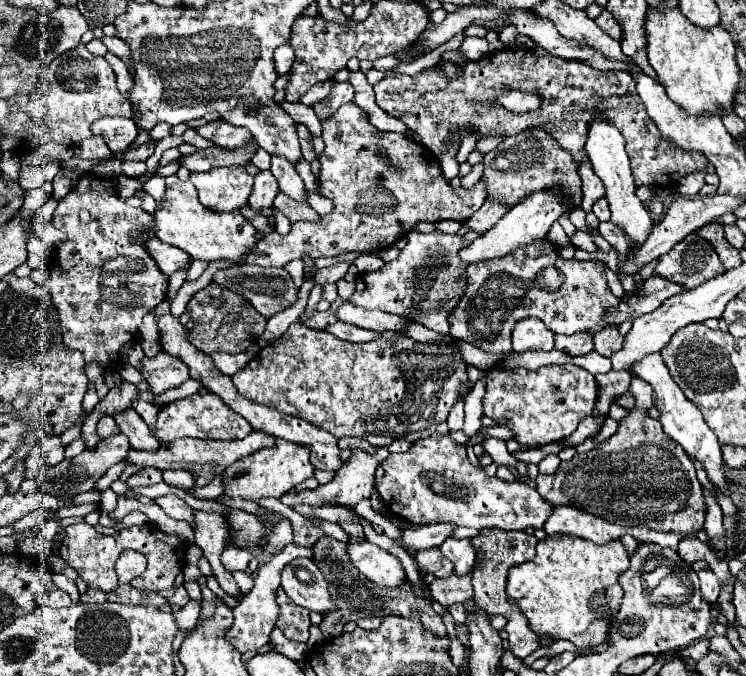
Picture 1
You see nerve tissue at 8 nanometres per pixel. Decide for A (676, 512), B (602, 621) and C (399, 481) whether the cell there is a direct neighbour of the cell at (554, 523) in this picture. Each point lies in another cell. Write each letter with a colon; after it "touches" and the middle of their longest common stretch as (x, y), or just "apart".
A: touches (592, 514)
B: touches (583, 538)
C: touches (548, 516)

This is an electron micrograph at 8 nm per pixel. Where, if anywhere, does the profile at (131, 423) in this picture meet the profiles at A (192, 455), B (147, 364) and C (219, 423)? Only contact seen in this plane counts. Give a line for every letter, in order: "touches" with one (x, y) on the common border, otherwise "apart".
A: touches (146, 450)
B: apart
C: touches (154, 436)

